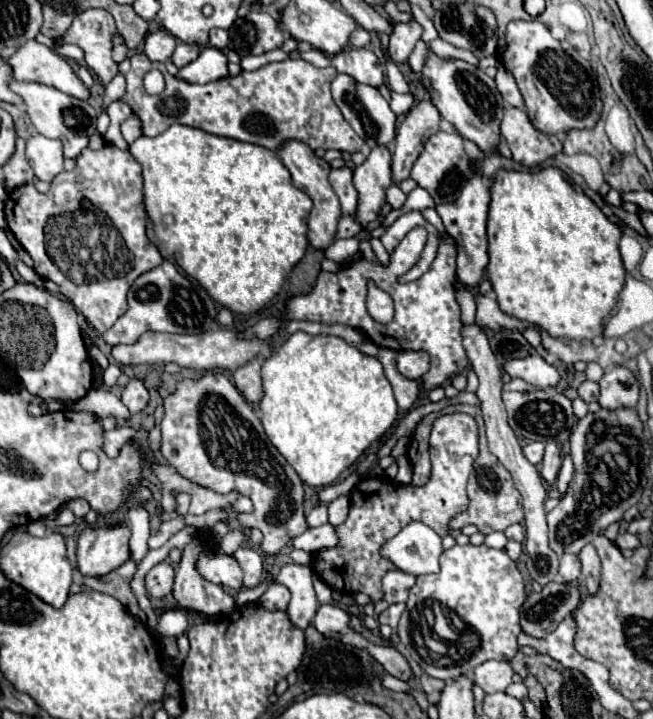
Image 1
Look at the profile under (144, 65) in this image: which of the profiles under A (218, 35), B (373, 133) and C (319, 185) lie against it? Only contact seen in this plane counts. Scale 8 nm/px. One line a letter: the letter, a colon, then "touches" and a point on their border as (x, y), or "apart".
A: apart
B: touches (342, 114)
C: touches (297, 140)

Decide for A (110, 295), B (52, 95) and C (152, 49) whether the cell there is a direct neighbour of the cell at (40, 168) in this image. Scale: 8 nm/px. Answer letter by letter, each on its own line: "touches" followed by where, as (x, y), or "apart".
A: touches (55, 176)
B: touches (53, 138)
C: apart

